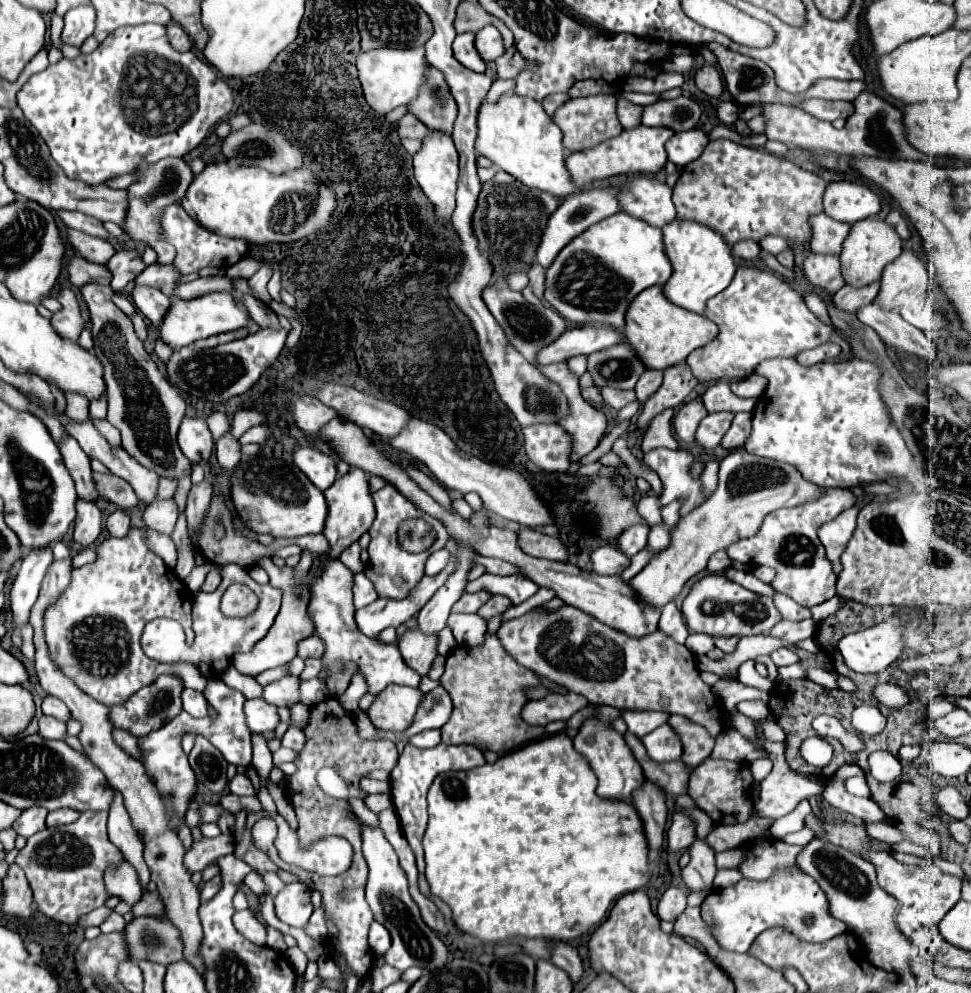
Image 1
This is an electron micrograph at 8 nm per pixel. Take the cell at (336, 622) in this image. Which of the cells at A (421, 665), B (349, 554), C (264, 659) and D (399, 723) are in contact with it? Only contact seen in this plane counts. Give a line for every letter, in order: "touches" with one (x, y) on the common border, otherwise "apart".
A: touches (405, 662)
B: touches (345, 565)
C: touches (306, 605)
D: touches (397, 684)

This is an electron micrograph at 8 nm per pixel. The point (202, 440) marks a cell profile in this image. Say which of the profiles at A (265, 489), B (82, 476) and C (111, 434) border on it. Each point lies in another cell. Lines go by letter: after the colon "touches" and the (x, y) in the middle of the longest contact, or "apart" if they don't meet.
A: apart
B: apart
C: apart

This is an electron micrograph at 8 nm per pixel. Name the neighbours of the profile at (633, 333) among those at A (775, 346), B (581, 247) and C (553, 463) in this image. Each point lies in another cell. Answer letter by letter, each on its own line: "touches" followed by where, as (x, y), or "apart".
A: touches (708, 341)
B: touches (634, 299)
C: apart

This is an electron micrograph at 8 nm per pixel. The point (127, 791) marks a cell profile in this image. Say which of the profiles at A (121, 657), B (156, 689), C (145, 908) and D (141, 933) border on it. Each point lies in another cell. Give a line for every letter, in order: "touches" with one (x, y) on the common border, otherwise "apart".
A: touches (54, 659)
B: touches (111, 720)
C: touches (162, 900)
D: touches (179, 932)

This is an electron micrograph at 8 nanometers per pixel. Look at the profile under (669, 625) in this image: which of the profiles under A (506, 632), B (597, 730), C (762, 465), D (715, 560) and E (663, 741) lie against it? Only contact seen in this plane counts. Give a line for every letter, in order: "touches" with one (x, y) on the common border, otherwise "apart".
A: touches (670, 637)
B: apart
C: touches (665, 604)
D: apart
E: apart

